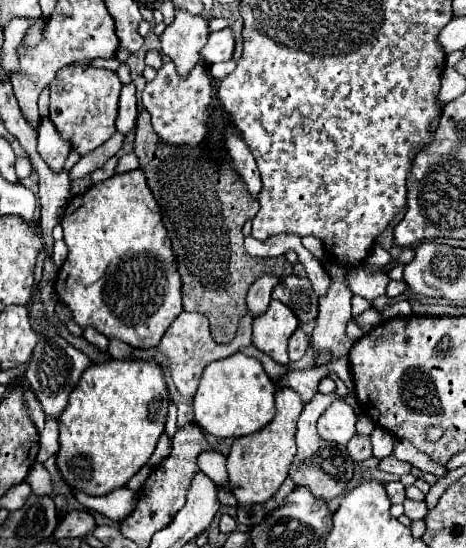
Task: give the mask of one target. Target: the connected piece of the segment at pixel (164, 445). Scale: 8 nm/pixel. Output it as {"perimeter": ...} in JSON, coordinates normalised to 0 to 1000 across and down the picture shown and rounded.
{"perimeter":[[[350,792],[345,799],[341,799],[341,807],[337,807],[337,818],[333,818],[333,825],[328,825],[328,832],[320,836],[320,854],[333,854],[337,847],[345,847],[358,832],[367,828],[367,803],[358,799],[358,792]]]}

